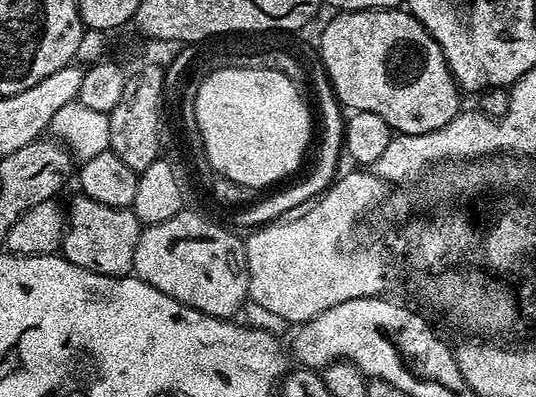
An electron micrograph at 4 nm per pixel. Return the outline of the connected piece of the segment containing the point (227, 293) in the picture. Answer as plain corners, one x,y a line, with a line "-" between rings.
188,209
141,229
138,248
134,248
132,274
206,316
235,319
249,301
244,242
218,223

